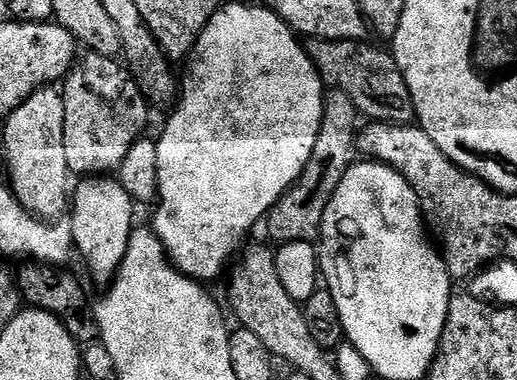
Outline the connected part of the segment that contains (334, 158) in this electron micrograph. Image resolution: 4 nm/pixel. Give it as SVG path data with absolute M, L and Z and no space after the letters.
M330 90L326 94L323 121L319 125L319 137L315 141L311 161L307 161L300 179L271 208L267 216L269 235L274 239L274 244L313 243L320 240L323 213L331 197L335 197L335 189L339 189L339 181L343 181L343 173L347 173L347 169L355 162L359 130L357 119L359 120L359 112L355 109L351 97L347 97L347 93Z

